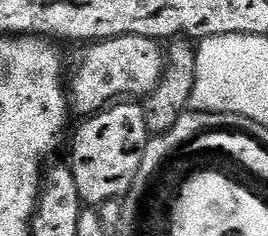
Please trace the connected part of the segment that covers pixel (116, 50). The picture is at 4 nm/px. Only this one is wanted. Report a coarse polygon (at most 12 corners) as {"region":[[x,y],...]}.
{"region":[[142,36],[88,45],[67,91],[78,117],[144,98],[165,72]]}

